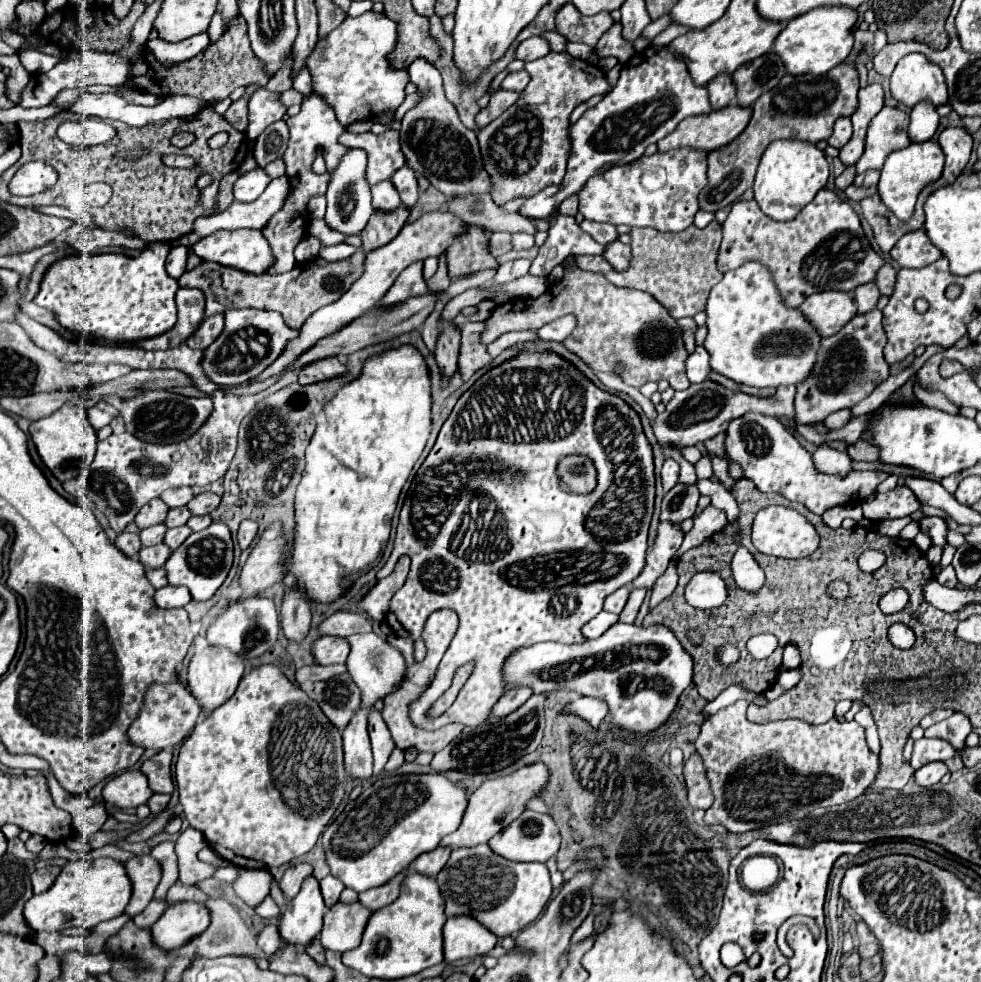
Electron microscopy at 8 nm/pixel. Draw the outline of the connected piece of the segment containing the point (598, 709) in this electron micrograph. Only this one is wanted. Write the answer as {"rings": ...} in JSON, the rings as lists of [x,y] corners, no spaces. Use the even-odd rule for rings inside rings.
{"rings":[[[582,697],[576,701],[571,702],[564,708],[565,712],[575,714],[587,720],[593,728],[599,726],[599,722],[607,716],[609,708],[603,700],[597,700],[597,698]]]}

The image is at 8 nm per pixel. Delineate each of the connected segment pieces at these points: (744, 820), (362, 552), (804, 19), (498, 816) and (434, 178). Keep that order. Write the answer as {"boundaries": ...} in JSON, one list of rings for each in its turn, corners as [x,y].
{"boundaries":[[[[737,700],[735,704],[709,716],[701,726],[695,748],[703,756],[715,796],[713,806],[705,812],[705,824],[721,824],[733,834],[787,820],[801,820],[815,808],[851,802],[869,790],[869,784],[875,780],[879,768],[879,756],[869,750],[865,732],[855,720],[847,722],[831,718],[819,726],[805,724],[803,720],[753,724],[745,718],[745,700]]],[[[401,346],[397,350],[389,350],[389,352],[383,352],[379,356],[369,358],[363,366],[361,376],[357,380],[353,380],[351,384],[343,386],[335,394],[335,398],[331,402],[327,402],[325,414],[327,414],[327,422],[317,426],[317,430],[315,430],[315,434],[313,434],[313,438],[307,446],[307,452],[305,452],[305,462],[307,464],[305,464],[305,472],[303,472],[303,478],[301,478],[301,482],[297,486],[297,494],[295,494],[295,532],[293,532],[295,540],[293,540],[291,552],[285,560],[285,572],[287,572],[287,576],[295,578],[297,588],[305,590],[307,600],[321,602],[321,604],[331,604],[351,584],[349,578],[353,574],[361,574],[363,570],[367,570],[381,556],[381,552],[385,550],[387,540],[389,540],[389,532],[391,532],[391,518],[393,518],[395,508],[397,508],[397,498],[399,498],[401,488],[407,482],[411,468],[419,460],[419,456],[425,448],[425,442],[429,438],[429,432],[431,432],[431,384],[429,384],[429,370],[425,366],[423,356],[413,346]]],[[[825,6],[813,8],[813,12],[805,12],[805,16],[797,16],[797,20],[789,20],[789,24],[777,36],[773,50],[783,60],[789,74],[825,74],[829,68],[841,64],[851,48],[853,48],[853,28],[857,24],[857,10],[841,8],[841,6]]],[[[533,762],[527,764],[507,776],[499,776],[493,780],[483,782],[471,796],[469,796],[469,806],[465,810],[461,826],[447,834],[441,840],[441,846],[477,846],[489,842],[495,834],[499,834],[503,828],[507,828],[515,818],[519,818],[525,812],[525,804],[537,796],[537,792],[543,792],[549,784],[549,768],[545,762]]],[[[415,60],[409,66],[409,82],[417,86],[423,98],[401,120],[401,150],[407,166],[415,174],[427,178],[431,186],[435,186],[447,198],[489,192],[491,184],[481,164],[477,134],[461,124],[455,108],[445,98],[437,68],[433,68],[433,64],[427,60]]]]}

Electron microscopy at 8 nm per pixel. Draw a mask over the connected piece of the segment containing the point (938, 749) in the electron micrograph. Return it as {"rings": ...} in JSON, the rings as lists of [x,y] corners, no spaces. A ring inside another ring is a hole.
{"rings":[[[921,738],[915,740],[913,756],[911,756],[911,766],[917,770],[929,762],[945,762],[947,758],[955,756],[957,750],[949,748],[943,740],[933,740],[933,738]]]}

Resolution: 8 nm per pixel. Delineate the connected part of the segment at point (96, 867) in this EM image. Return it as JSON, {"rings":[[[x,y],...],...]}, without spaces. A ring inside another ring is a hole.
{"rings":[[[97,858],[97,860],[73,860],[61,868],[61,874],[53,882],[53,886],[33,896],[25,904],[25,920],[27,924],[41,932],[59,932],[63,928],[93,928],[103,920],[111,920],[123,914],[125,906],[131,898],[131,880],[121,862],[113,858]]]}

